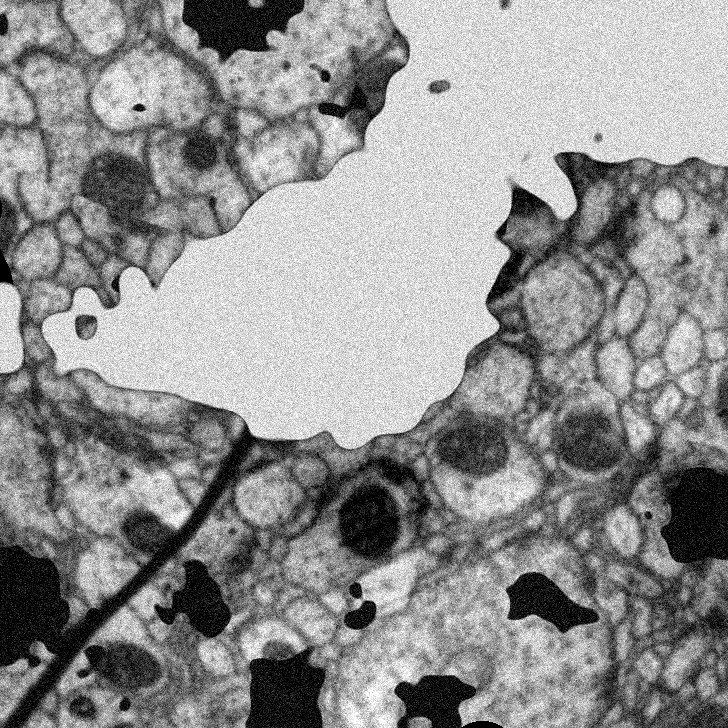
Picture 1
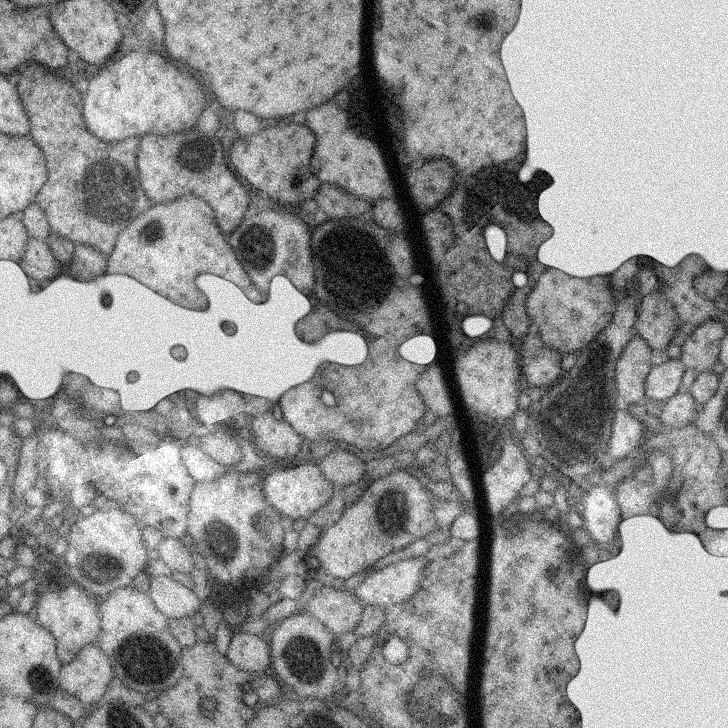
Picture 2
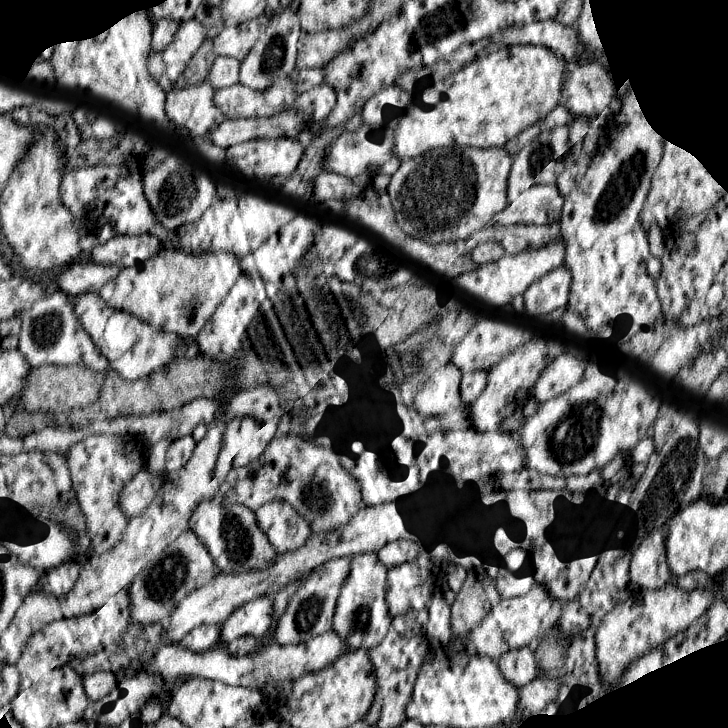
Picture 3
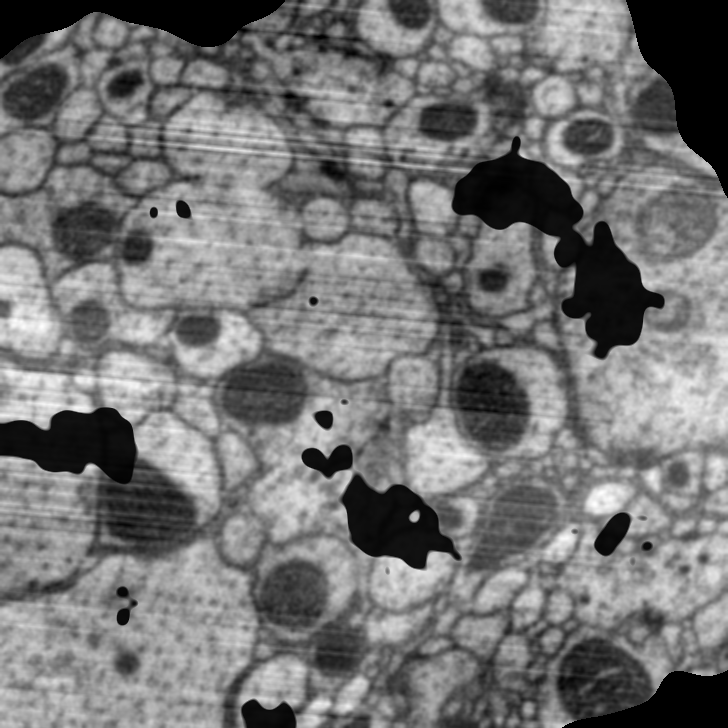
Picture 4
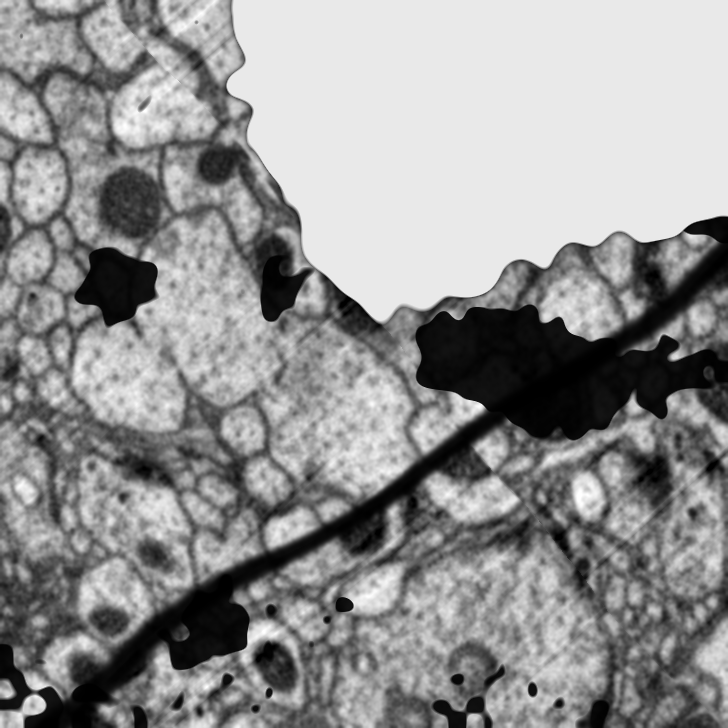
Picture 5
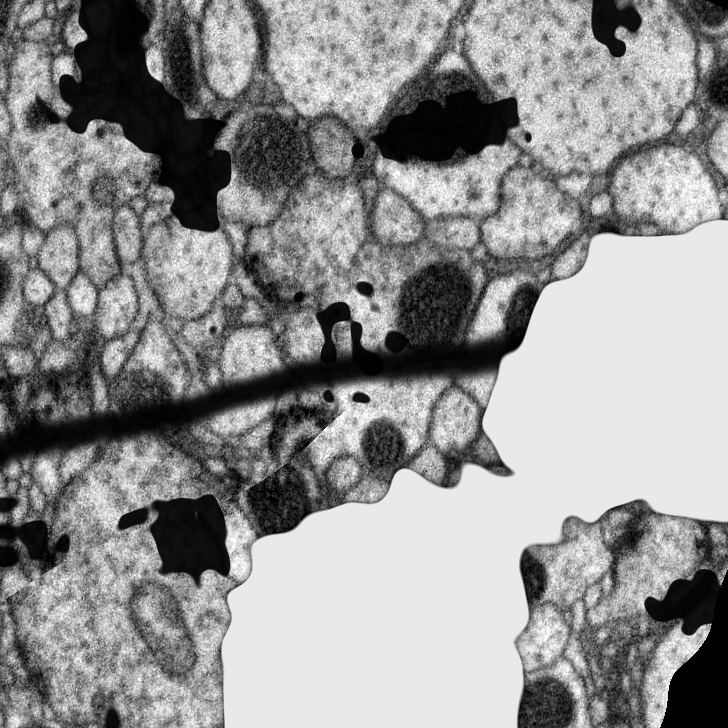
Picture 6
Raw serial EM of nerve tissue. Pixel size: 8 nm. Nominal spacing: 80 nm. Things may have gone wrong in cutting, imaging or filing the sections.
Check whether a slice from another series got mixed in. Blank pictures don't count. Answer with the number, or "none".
3

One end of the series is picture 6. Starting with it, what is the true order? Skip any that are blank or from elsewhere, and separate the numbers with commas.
6, 1, 5, 2, 4

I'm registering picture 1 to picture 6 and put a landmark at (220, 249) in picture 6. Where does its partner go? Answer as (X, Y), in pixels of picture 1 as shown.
(542, 281)

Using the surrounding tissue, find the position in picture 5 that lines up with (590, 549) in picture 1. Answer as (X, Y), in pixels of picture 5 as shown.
(561, 521)

